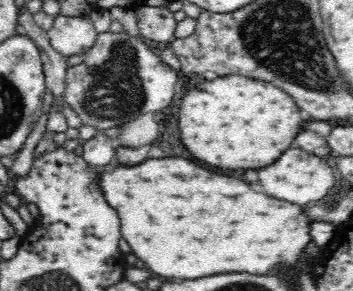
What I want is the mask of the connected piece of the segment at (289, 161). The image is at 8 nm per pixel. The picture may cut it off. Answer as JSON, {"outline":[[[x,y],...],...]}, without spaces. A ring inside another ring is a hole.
{"outline":[[[288,149],[272,167],[258,171],[260,185],[266,195],[296,205],[313,205],[326,197],[334,187],[334,171],[324,158],[300,149]]]}

